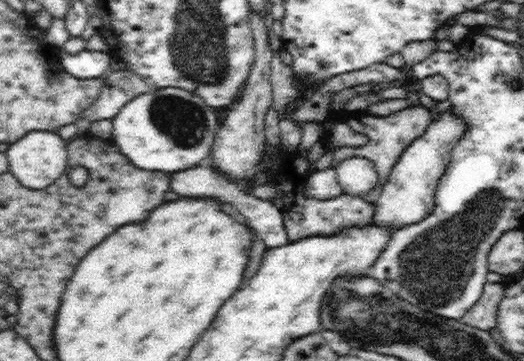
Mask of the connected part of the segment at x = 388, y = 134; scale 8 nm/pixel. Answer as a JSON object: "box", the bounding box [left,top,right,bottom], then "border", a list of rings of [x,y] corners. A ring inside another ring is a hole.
{"box":[328,105,431,204],"border":[[[410,105],[405,109],[393,112],[388,116],[374,116],[374,114],[364,114],[364,112],[348,114],[344,109],[330,110],[328,117],[337,117],[337,119],[342,119],[342,117],[344,117],[348,122],[350,122],[350,126],[354,131],[369,137],[369,142],[362,147],[352,148],[342,146],[341,148],[336,148],[331,153],[333,155],[331,167],[334,168],[341,161],[344,161],[344,159],[348,159],[349,157],[364,157],[372,160],[374,169],[378,172],[378,185],[376,185],[374,190],[370,191],[370,193],[360,195],[360,198],[366,202],[375,204],[382,192],[384,183],[387,183],[388,176],[390,175],[394,164],[398,161],[400,155],[404,153],[404,149],[408,147],[417,136],[424,135],[425,129],[431,121],[430,114],[430,110],[428,110],[428,108],[423,108],[421,105]]]}

